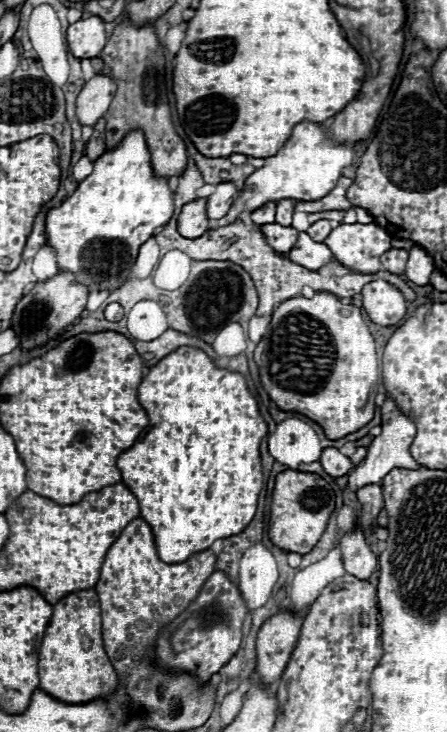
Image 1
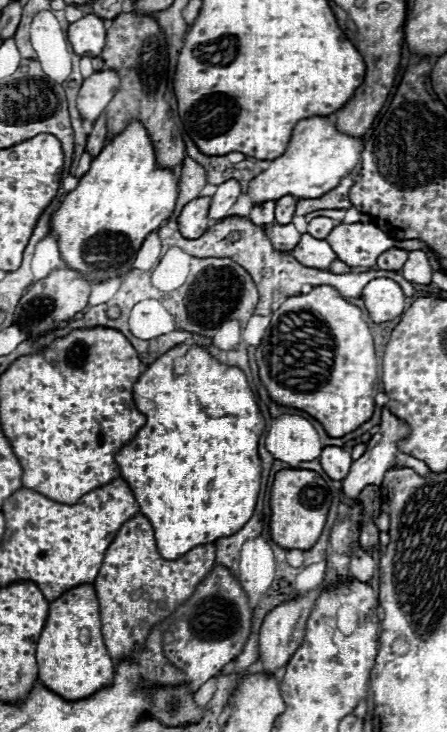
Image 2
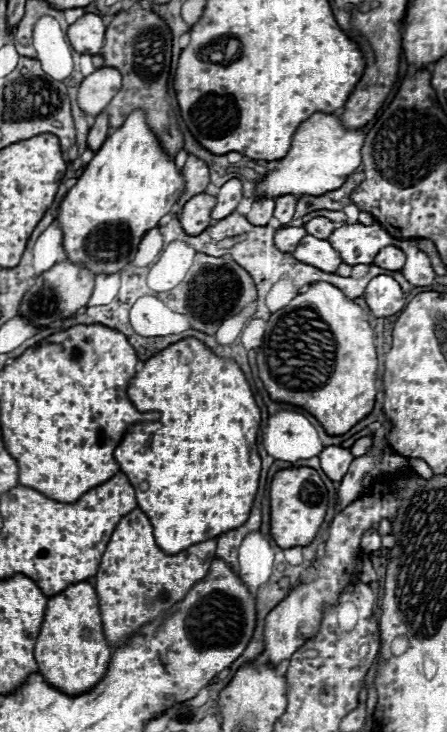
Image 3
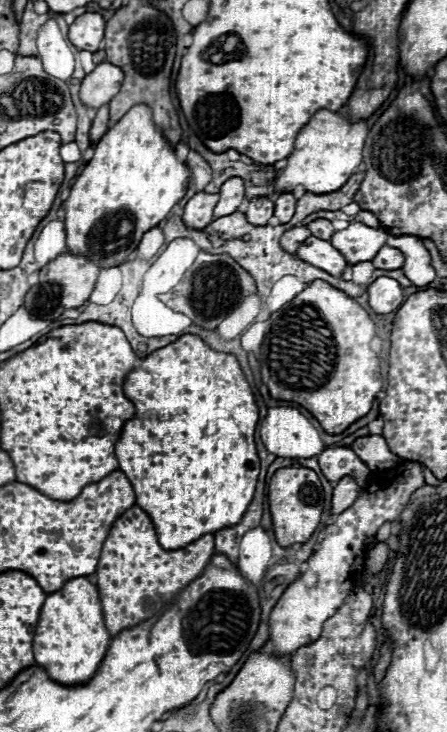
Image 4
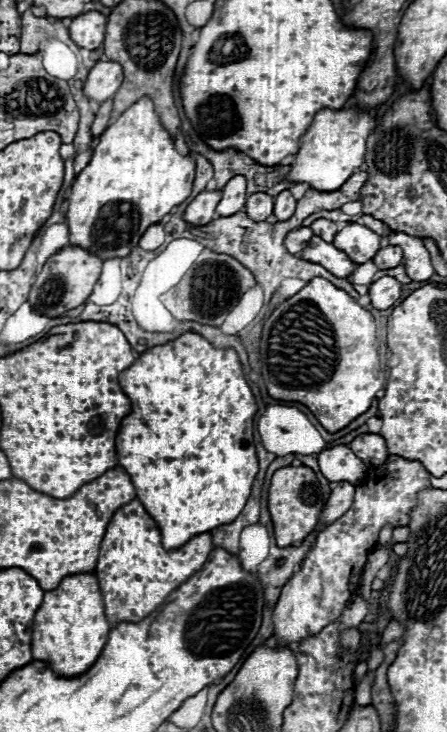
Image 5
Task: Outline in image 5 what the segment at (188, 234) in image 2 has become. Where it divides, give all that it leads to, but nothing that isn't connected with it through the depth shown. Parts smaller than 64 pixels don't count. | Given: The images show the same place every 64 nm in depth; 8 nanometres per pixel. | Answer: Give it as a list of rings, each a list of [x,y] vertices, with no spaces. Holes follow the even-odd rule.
[[[214,190],[214,192],[200,192],[188,206],[186,206],[186,212],[184,212],[184,220],[194,224],[194,226],[204,226],[208,222],[214,220],[214,210],[220,202],[220,196],[222,192],[220,190]]]

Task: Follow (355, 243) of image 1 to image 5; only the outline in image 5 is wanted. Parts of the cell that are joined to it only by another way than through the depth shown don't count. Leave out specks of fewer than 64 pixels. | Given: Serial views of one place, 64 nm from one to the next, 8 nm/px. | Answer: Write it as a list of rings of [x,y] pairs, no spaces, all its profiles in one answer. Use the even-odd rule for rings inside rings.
[[[358,222],[348,224],[334,236],[336,248],[346,252],[348,258],[356,264],[372,260],[372,256],[376,256],[376,252],[380,250],[380,242],[382,242],[380,234]]]

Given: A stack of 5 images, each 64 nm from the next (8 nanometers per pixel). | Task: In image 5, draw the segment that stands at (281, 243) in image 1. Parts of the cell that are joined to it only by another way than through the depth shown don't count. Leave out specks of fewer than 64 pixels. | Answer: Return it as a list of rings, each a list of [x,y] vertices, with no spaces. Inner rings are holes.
[[[302,226],[302,228],[296,228],[296,230],[292,230],[292,232],[286,234],[286,238],[284,238],[284,246],[286,246],[288,252],[298,254],[298,252],[304,250],[304,244],[308,244],[310,238],[312,238],[312,230]]]

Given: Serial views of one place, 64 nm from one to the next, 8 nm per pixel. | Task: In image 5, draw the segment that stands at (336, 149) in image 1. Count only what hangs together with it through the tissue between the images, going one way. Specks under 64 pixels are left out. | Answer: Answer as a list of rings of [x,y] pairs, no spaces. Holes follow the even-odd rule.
[[[356,108],[320,110],[300,138],[300,148],[296,152],[296,160],[290,164],[286,180],[306,182],[316,192],[332,192],[340,188],[364,162],[366,138],[374,126],[376,120],[370,112],[358,112]]]

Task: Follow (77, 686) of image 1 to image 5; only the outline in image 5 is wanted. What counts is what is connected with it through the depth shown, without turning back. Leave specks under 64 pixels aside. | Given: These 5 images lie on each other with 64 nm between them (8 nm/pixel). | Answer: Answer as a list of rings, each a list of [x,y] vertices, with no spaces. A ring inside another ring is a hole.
[[[92,572],[66,576],[56,590],[44,594],[44,600],[34,616],[32,626],[32,656],[48,662],[60,678],[78,678],[86,674],[102,654],[110,634],[110,624],[104,616],[104,602],[98,580]]]

